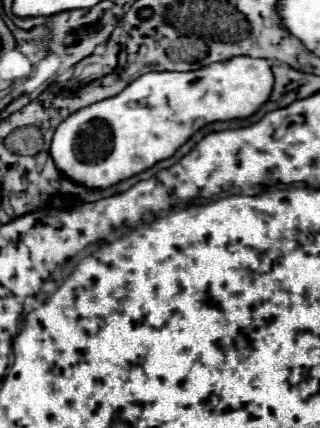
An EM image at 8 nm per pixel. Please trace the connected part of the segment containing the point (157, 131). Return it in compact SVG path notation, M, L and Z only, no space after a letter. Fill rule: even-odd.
M251 56L209 64L197 72L149 72L121 94L63 120L49 152L63 178L89 190L103 190L171 158L205 124L253 116L269 100L271 88L271 64Z

